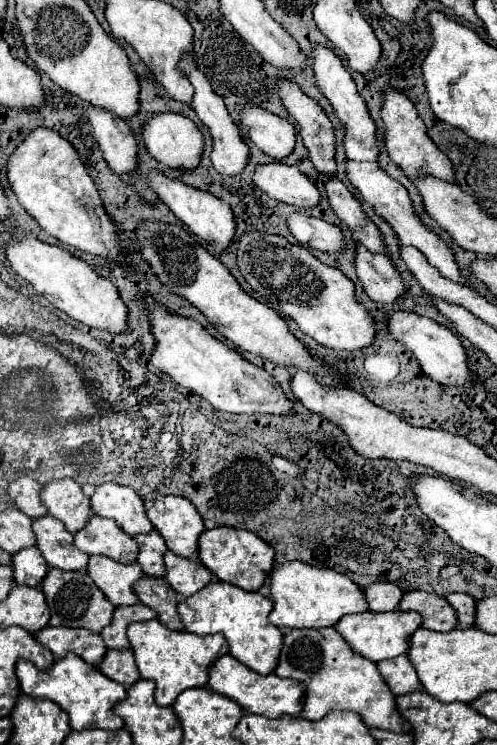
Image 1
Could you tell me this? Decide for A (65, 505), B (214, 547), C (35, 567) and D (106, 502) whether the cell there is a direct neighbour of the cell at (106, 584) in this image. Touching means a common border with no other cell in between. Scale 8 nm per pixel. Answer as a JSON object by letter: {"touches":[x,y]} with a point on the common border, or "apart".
{"A":"apart","B":"apart","C":"apart","D":"apart"}

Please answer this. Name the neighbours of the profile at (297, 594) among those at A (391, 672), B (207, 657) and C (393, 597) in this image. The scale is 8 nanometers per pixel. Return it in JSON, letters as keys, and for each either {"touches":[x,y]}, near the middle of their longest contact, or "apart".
{"A":"apart","B":"apart","C":{"touches":[365,598]}}

